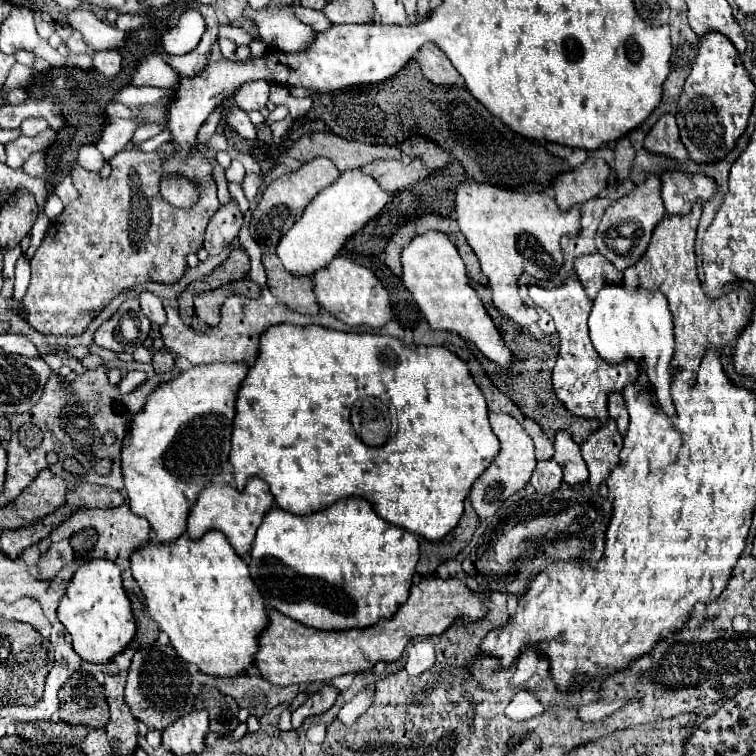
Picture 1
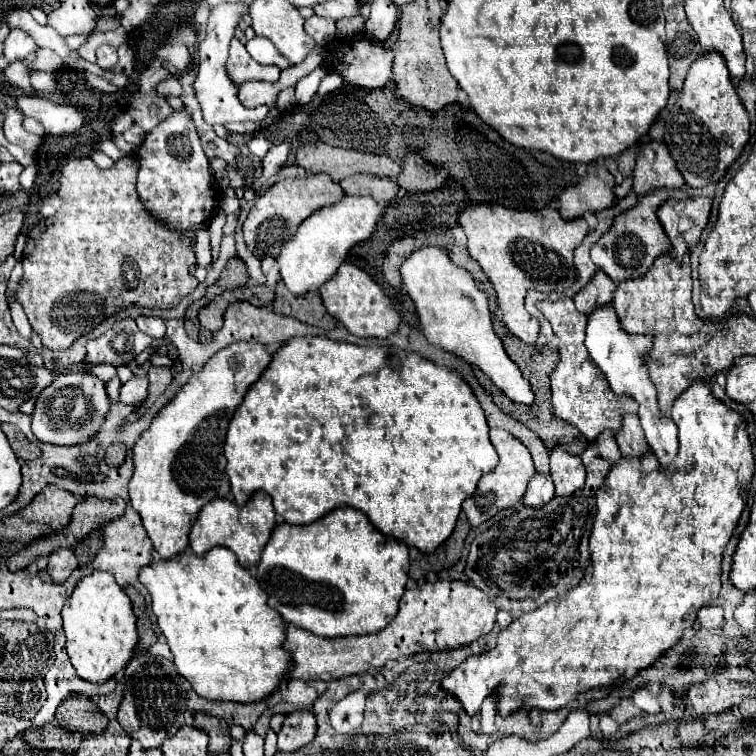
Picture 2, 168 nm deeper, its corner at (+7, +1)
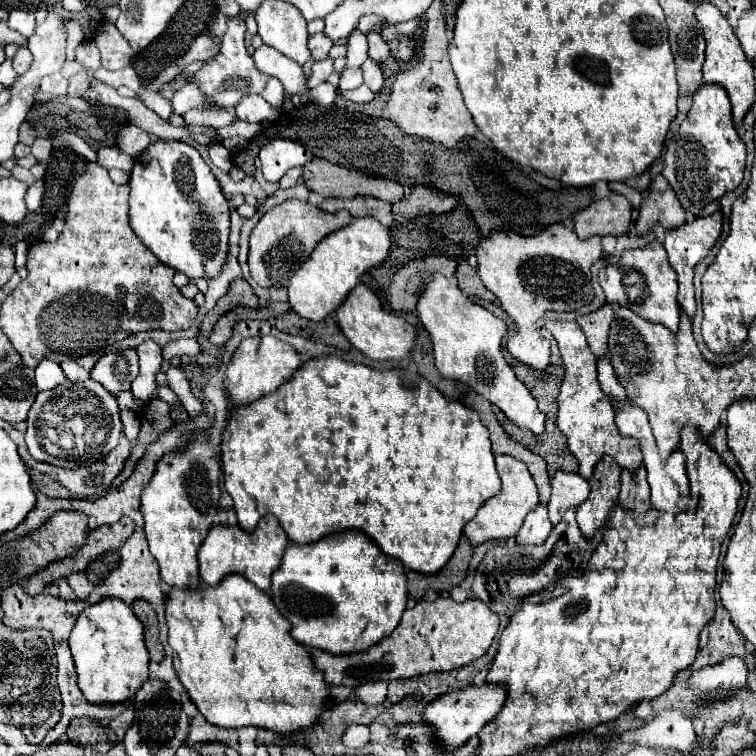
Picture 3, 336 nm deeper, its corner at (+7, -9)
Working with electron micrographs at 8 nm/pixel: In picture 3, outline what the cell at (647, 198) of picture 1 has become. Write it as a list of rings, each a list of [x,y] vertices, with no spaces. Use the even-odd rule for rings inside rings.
[[[649,243],[645,249],[625,251],[621,257],[621,263],[603,267],[599,271],[599,285],[603,287],[607,301],[617,303],[621,307],[627,307],[635,311],[639,317],[661,323],[669,331],[677,333],[679,329],[679,303],[677,303],[677,273],[667,261],[663,243]]]

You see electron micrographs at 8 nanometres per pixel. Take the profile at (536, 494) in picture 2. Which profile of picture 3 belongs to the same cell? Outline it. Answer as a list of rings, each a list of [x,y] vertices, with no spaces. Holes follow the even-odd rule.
[[[537,505],[537,511],[527,515],[527,519],[525,519],[521,531],[517,533],[515,541],[521,547],[543,545],[549,537],[549,531],[551,531],[551,523],[549,523],[549,517],[547,517],[547,507]]]

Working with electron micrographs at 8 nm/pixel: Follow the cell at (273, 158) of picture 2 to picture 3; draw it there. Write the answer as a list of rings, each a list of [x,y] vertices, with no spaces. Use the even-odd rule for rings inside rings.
[[[293,167],[293,169],[289,169],[289,171],[281,177],[281,181],[279,181],[281,189],[289,189],[289,187],[297,185],[297,183],[301,181],[301,175],[303,175],[303,169],[301,169],[301,167]]]

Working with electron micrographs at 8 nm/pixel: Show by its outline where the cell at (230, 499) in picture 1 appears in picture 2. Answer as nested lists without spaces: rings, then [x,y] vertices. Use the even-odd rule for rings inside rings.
[[[255,491],[249,497],[245,507],[239,507],[237,503],[223,499],[223,497],[215,497],[199,511],[199,517],[193,523],[191,533],[189,533],[189,547],[193,553],[203,555],[205,551],[209,551],[209,547],[221,545],[221,547],[231,549],[243,567],[253,567],[259,561],[261,549],[269,541],[269,535],[271,535],[275,523],[277,521],[275,521],[271,497],[265,491]]]

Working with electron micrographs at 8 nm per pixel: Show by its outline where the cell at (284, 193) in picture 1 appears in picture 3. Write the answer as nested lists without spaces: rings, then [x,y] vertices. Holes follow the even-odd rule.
[[[289,199],[273,209],[269,209],[257,227],[251,233],[249,239],[249,269],[251,277],[261,287],[287,287],[291,273],[295,273],[313,253],[317,243],[327,237],[329,233],[335,233],[351,223],[349,211],[339,213],[323,213],[321,209],[313,207],[311,203]]]

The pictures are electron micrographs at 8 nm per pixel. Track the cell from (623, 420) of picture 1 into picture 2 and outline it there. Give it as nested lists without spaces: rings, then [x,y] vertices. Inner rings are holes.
[[[623,415],[621,429],[615,433],[615,439],[623,455],[641,455],[643,451],[647,451],[647,441],[637,415]]]

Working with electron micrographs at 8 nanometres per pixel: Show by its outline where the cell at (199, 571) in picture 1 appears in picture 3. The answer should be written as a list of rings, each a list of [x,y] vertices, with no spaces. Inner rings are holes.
[[[231,575],[225,577],[221,585],[203,585],[199,591],[175,587],[165,603],[165,613],[177,677],[209,723],[225,729],[253,725],[275,731],[281,737],[291,737],[321,721],[331,701],[331,685],[323,673],[315,669],[311,651],[291,637],[291,623],[277,611],[271,597],[245,577]]]

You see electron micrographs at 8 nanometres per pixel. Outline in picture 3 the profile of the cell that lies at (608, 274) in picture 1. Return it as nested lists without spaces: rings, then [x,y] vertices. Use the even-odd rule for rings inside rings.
[[[603,305],[601,309],[593,311],[591,315],[577,319],[579,327],[583,329],[583,333],[587,337],[587,345],[597,361],[601,357],[605,357],[605,353],[607,353],[607,333],[609,333],[611,321],[613,321],[611,305]]]

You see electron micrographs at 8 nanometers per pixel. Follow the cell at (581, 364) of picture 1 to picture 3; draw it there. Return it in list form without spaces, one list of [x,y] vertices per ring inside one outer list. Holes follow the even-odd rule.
[[[547,321],[547,329],[551,331],[559,345],[565,367],[565,379],[561,385],[561,393],[557,397],[559,403],[557,425],[567,435],[569,451],[579,461],[579,475],[589,479],[603,455],[611,455],[619,463],[619,467],[627,469],[629,473],[635,473],[641,465],[641,453],[637,451],[637,447],[633,447],[633,443],[629,443],[629,439],[621,439],[617,431],[613,405],[601,391],[601,385],[597,381],[597,363],[585,343],[581,327],[577,327],[575,321]]]

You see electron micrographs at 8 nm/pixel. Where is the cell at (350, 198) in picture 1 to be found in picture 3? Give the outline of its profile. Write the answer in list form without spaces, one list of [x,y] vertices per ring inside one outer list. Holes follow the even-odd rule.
[[[369,217],[353,219],[349,227],[327,235],[313,251],[309,261],[289,281],[291,309],[303,319],[315,323],[323,321],[327,315],[341,307],[341,303],[347,299],[347,295],[353,291],[365,271],[385,263],[385,259],[389,257],[389,247],[389,231],[381,223],[377,223],[377,219]]]

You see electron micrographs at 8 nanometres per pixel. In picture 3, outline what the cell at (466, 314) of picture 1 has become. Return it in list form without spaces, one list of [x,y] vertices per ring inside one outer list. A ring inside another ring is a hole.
[[[433,273],[417,303],[417,315],[433,341],[433,357],[437,369],[453,369],[441,373],[447,379],[457,379],[471,385],[479,395],[497,405],[505,417],[517,427],[529,429],[535,435],[543,433],[545,415],[537,409],[537,401],[529,389],[515,377],[513,369],[501,353],[501,341],[507,333],[507,323],[497,319],[485,307],[475,305],[469,297],[441,273]]]

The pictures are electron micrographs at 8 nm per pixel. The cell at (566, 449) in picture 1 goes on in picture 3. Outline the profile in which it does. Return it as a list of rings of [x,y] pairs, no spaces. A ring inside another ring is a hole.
[[[559,471],[551,479],[551,499],[549,499],[549,521],[557,525],[569,507],[579,507],[589,497],[589,483],[579,473]]]

